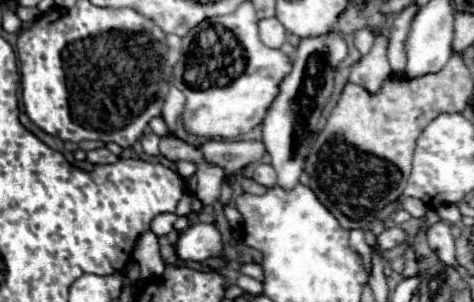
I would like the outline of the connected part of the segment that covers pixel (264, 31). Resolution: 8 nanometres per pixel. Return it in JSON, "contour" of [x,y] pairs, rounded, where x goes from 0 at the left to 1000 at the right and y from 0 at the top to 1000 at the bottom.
{"contour":[[[582,60],[549,66],[549,132],[570,159],[591,159],[603,139],[603,99]]]}

